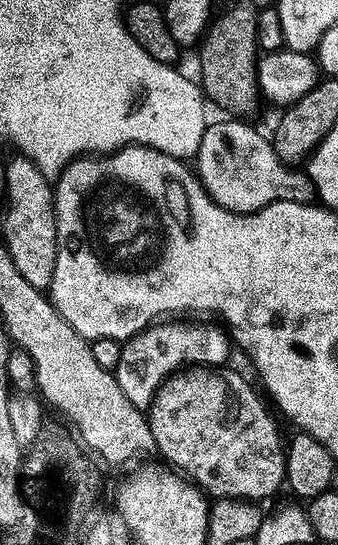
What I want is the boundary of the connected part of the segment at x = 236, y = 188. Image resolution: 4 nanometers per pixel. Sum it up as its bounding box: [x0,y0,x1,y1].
[195,119,317,215]

